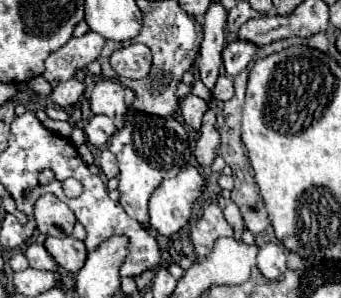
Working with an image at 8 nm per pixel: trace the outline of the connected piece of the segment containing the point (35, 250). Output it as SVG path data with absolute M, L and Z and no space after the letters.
M31 243L31 245L27 247L25 255L27 255L29 265L31 265L33 269L51 269L51 271L57 273L55 261L53 261L53 257L47 253L47 249L45 249L43 245L39 245L39 243Z

